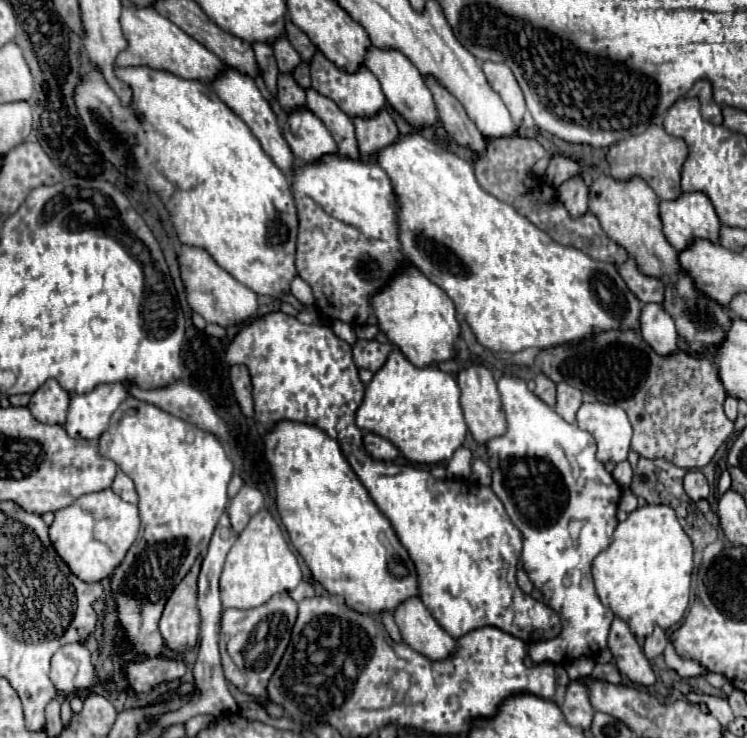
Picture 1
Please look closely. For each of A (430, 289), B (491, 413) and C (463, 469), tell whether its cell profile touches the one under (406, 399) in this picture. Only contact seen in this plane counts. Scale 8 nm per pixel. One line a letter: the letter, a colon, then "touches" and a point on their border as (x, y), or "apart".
A: touches (410, 360)
B: touches (462, 407)
C: touches (454, 452)

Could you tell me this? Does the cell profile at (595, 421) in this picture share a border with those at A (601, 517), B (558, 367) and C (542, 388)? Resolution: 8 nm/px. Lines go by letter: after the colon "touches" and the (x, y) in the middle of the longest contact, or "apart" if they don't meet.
A: touches (594, 442)
B: touches (626, 416)
C: apart

